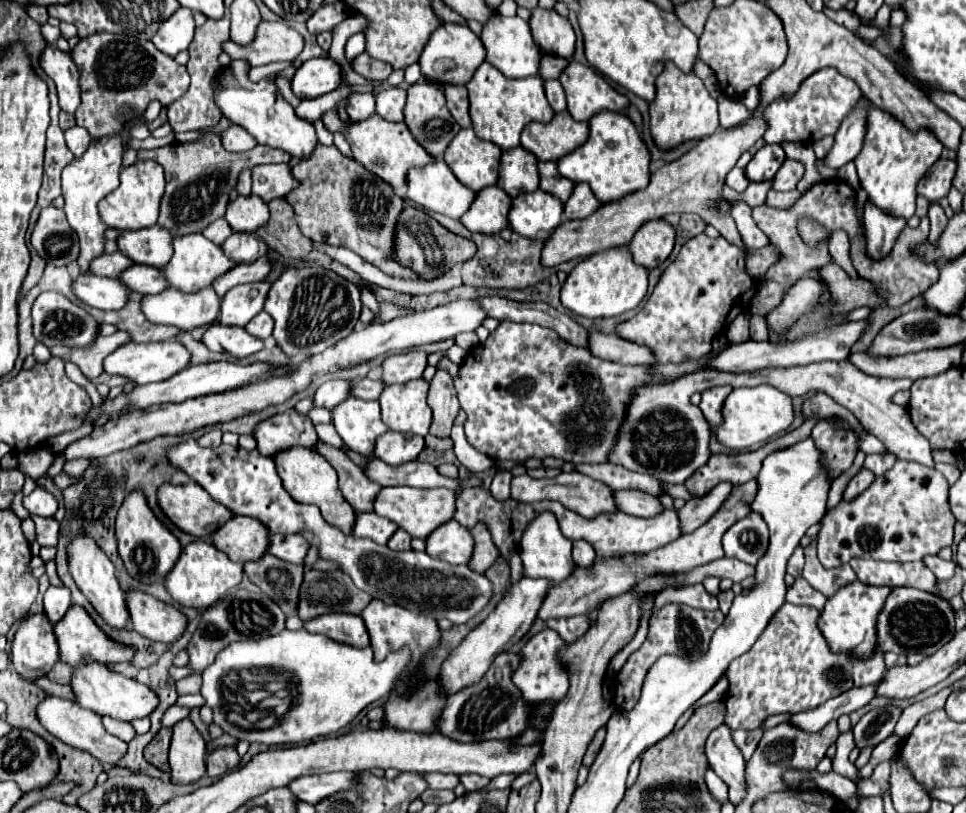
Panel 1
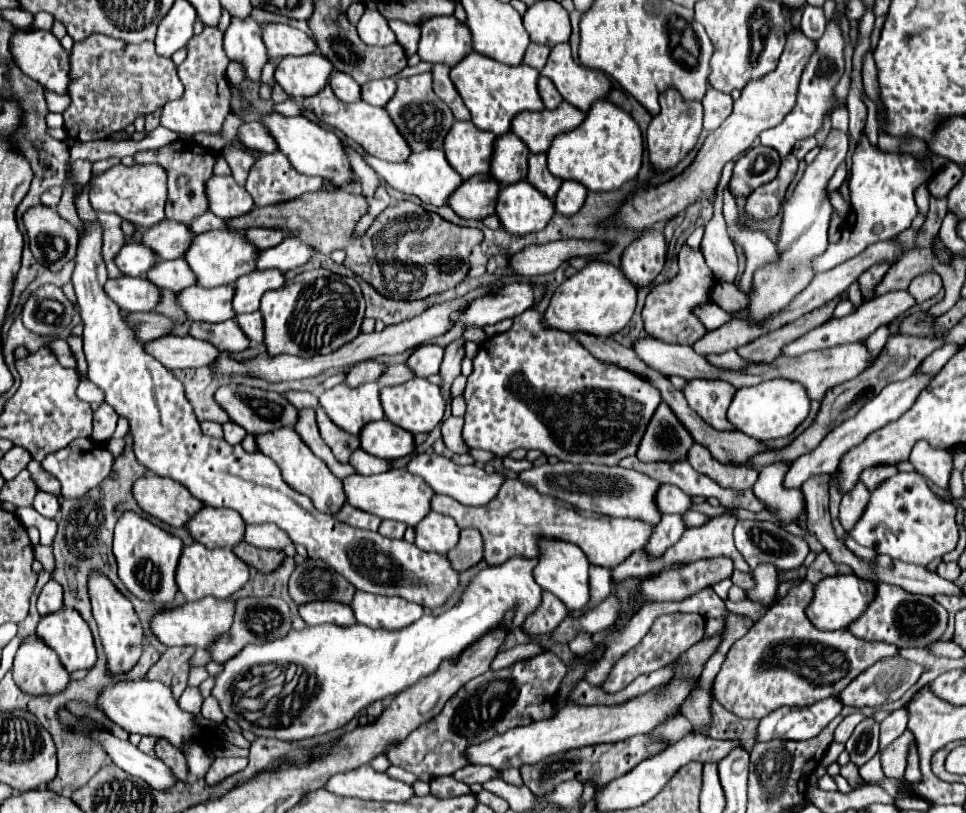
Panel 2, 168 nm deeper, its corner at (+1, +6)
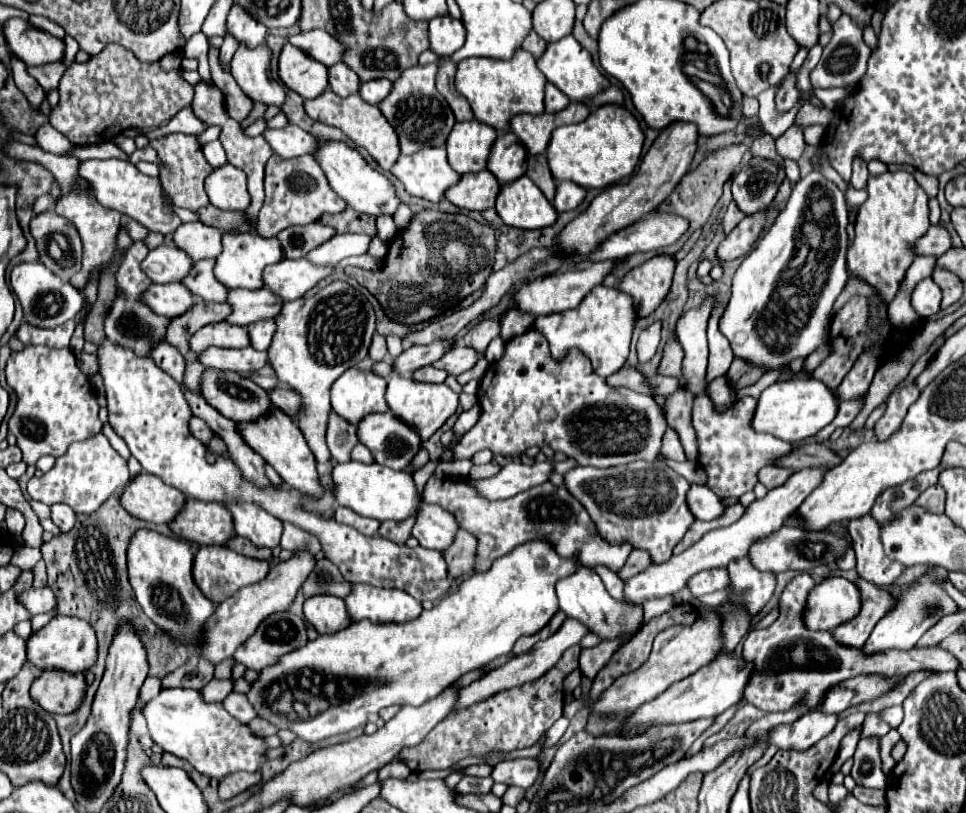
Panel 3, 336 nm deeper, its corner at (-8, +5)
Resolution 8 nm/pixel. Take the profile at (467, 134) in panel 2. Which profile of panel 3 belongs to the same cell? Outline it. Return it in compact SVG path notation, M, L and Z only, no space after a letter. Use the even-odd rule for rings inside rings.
M477 119L455 123L447 137L447 159L457 173L477 173L487 167L487 155L497 131Z

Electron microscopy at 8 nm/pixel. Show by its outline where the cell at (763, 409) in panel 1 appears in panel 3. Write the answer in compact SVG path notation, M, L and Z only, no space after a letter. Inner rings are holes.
M813 377L779 379L761 393L757 413L751 425L759 433L769 433L783 441L797 443L819 433L823 427L827 427L835 419L837 411L839 411L839 401L835 399L833 391L829 391L829 387L823 381L817 381Z

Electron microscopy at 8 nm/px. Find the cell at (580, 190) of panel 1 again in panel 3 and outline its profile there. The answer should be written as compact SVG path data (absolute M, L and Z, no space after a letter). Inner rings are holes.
M557 183L557 193L553 199L553 207L563 213L579 207L579 203L585 199L585 189L577 183Z

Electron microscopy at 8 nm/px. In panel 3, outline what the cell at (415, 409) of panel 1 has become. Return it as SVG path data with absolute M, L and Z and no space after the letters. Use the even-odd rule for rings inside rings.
M391 375L387 385L387 403L399 419L403 419L409 427L413 427L419 433L423 441L427 441L457 411L459 395L453 393L447 385L421 383L415 379L405 379L401 375Z

